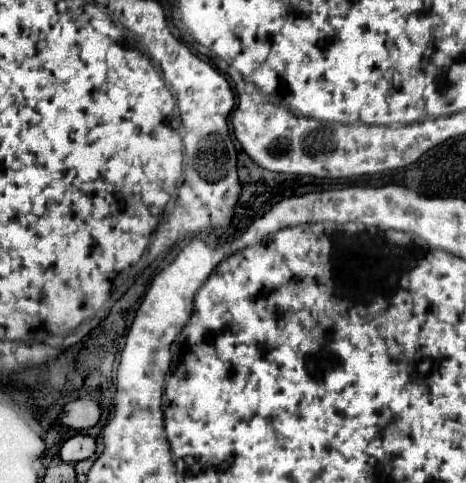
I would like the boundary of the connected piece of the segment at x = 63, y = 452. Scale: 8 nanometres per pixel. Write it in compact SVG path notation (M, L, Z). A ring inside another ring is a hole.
M79 433L63 443L63 447L59 449L59 457L65 463L77 463L77 461L83 461L83 459L89 459L91 455L95 455L95 449L97 449L95 437Z

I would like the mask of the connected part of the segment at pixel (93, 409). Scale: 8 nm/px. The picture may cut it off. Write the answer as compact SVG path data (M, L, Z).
M79 397L79 399L69 401L63 407L59 421L71 429L83 431L83 429L93 427L99 421L99 417L101 417L99 401L93 397Z

